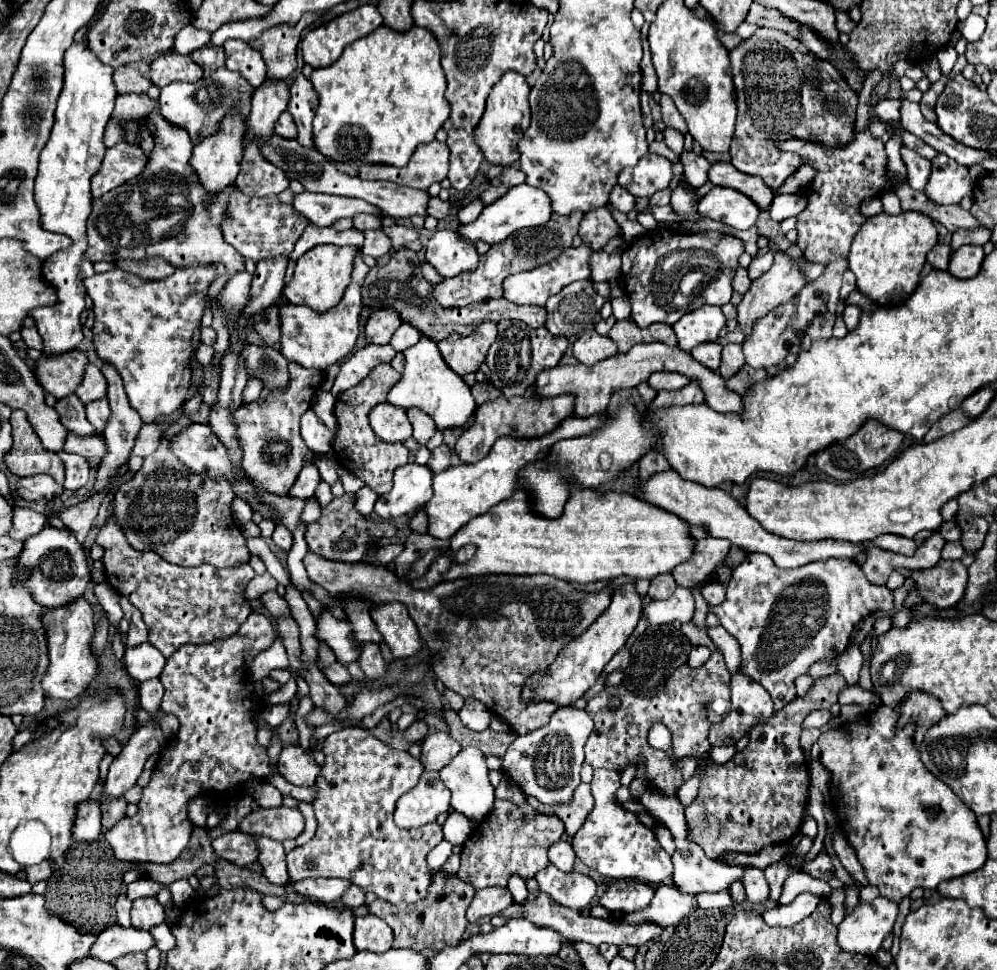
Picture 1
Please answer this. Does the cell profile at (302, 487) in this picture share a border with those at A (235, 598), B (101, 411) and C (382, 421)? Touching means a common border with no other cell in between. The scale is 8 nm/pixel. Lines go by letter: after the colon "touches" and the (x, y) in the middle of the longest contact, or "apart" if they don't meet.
A: apart
B: apart
C: apart

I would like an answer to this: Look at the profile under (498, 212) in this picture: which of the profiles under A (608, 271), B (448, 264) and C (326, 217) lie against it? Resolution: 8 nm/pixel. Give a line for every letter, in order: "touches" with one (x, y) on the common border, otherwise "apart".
A: apart
B: touches (463, 237)
C: apart

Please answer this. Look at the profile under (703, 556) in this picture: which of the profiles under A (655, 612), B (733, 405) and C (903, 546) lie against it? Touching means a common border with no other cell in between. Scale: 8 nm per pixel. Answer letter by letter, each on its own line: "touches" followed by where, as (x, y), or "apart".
A: touches (684, 587)
B: apart
C: apart

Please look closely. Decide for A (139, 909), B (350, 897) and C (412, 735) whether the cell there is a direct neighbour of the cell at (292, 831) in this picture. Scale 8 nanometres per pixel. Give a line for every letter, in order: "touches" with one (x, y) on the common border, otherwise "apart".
A: apart
B: apart
C: apart

